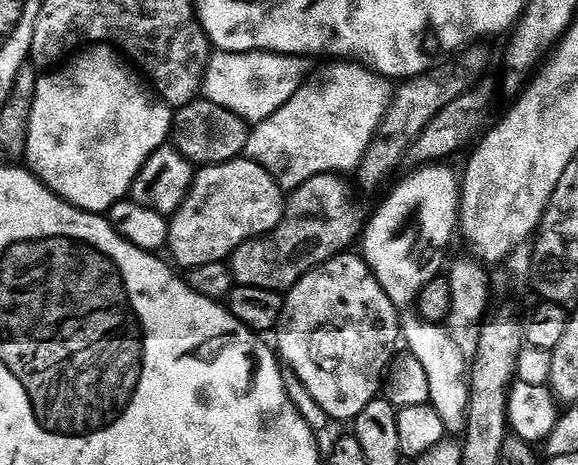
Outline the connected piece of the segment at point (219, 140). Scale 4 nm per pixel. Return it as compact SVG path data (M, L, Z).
M201 96L174 113L171 142L194 167L218 166L234 162L248 151L250 129L250 123L243 121L238 114Z

